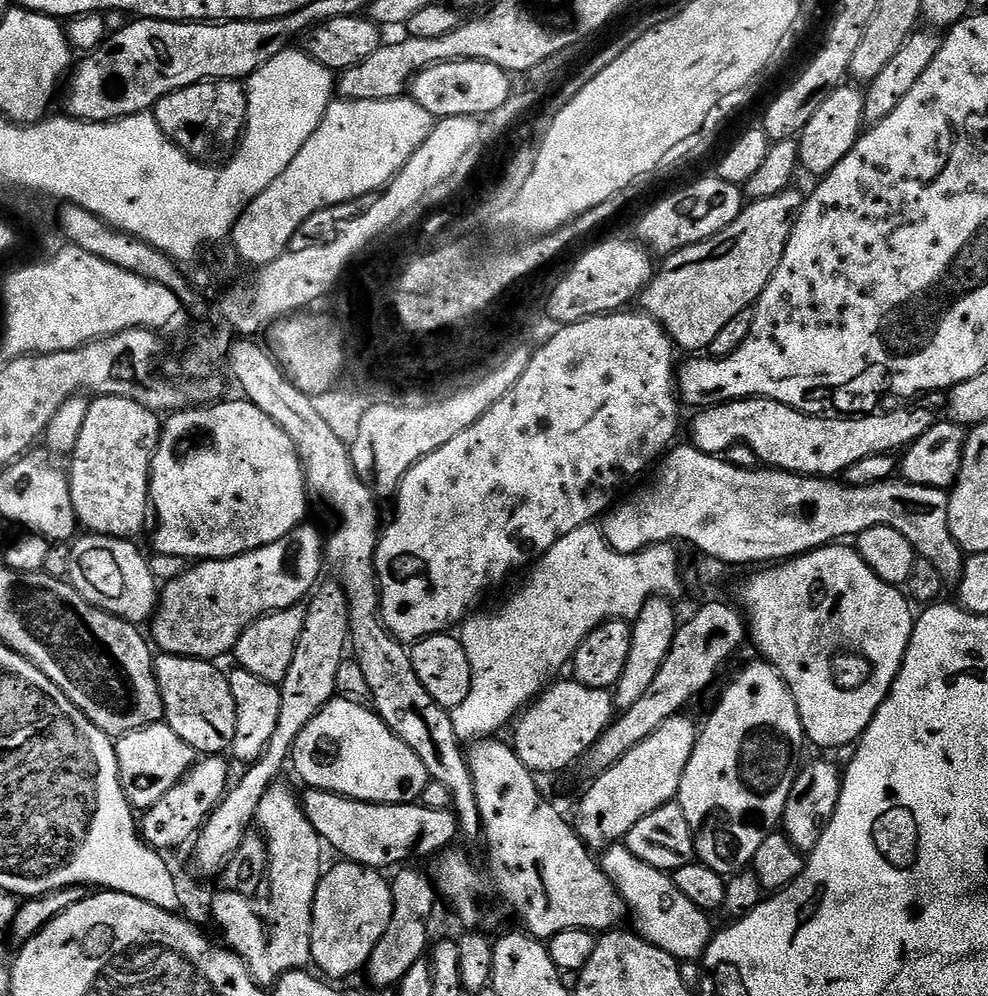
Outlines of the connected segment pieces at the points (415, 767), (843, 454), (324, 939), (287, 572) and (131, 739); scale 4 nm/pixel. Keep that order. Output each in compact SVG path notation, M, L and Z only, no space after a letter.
M334 698L327 706L322 709L314 718L310 718L310 722L306 726L306 730L302 730L302 734L298 734L298 742L292 748L291 763L296 764L296 772L305 781L303 782L309 788L320 788L324 792L337 792L339 796L349 796L355 800L365 800L366 802L374 802L375 804L410 804L419 801L423 797L426 786L429 782L429 774L426 766L422 764L422 758L418 758L418 754L414 754L414 750L410 750L410 746L406 746L406 742L402 742L400 736L390 730L390 726L386 726L386 722L379 716L367 703L359 704L356 700L340 700Z
M932 394L927 397L928 404L916 404L920 402L908 402L905 408L896 408L893 412L880 412L877 416L852 416L849 420L832 420L836 418L829 418L827 415L823 416L808 416L804 412L794 410L790 406L786 406L782 402L774 402L773 400L766 400L763 398L749 398L747 400L729 400L723 404L714 404L705 407L692 420L692 440L690 440L691 447L697 448L700 452L705 452L711 456L720 456L724 454L728 448L735 444L745 444L751 450L754 450L754 454L757 456L761 465L769 468L781 468L783 472L793 472L799 476L822 476L825 478L839 477L850 466L854 466L854 462L862 462L862 458L870 458L874 454L896 454L901 450L905 450L918 438L921 438L922 434L926 433L932 426L938 421L938 415L936 415L936 407L941 407L942 400L939 395Z
M351 862L339 863L321 875L312 911L310 960L325 972L325 977L352 976L367 965L374 946L378 946L390 926L394 907L391 883L383 880L377 869Z
M305 522L286 538L270 546L262 546L258 550L250 550L246 554L238 554L225 560L201 560L193 563L187 571L163 585L158 611L150 624L154 644L156 639L155 647L160 647L159 651L169 656L188 656L192 660L209 662L219 661L219 656L224 656L227 652L229 655L245 628L253 624L259 616L295 608L317 587L321 579L320 567L323 569L326 564L325 543L325 533L320 533L311 522Z
M166 722L128 732L115 741L120 785L133 809L153 808L179 782L198 759L191 748Z

